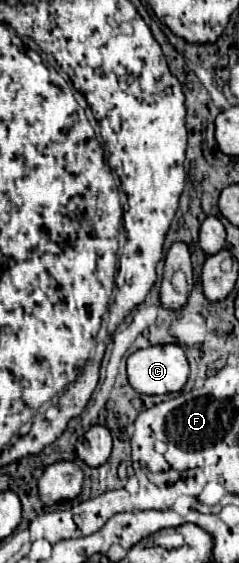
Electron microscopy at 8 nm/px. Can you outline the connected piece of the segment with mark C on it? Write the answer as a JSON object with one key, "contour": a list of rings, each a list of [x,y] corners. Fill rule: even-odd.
{"contour":[[[179,344],[151,346],[127,358],[127,376],[139,394],[181,392],[189,376],[189,364]]]}

